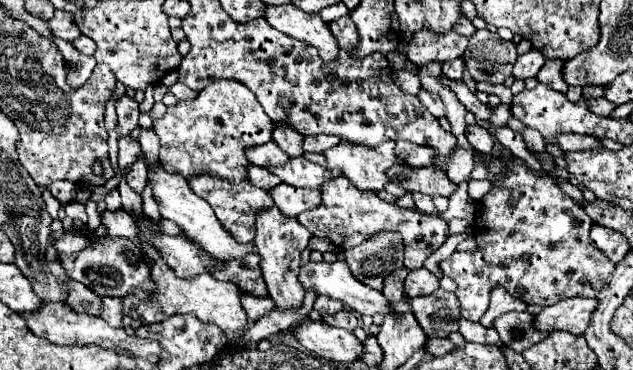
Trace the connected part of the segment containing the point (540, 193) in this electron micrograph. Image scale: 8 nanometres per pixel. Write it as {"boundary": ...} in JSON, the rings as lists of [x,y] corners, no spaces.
{"boundary":[[[497,156],[485,162],[487,166],[487,180],[493,182],[491,188],[481,198],[481,216],[477,216],[479,226],[473,228],[475,232],[475,248],[468,251],[455,251],[447,260],[441,262],[441,270],[445,276],[457,282],[457,298],[461,316],[471,322],[479,322],[489,306],[489,294],[493,288],[503,286],[507,292],[525,304],[537,304],[541,308],[553,306],[559,300],[583,296],[583,298],[597,298],[599,290],[603,288],[607,276],[613,272],[615,264],[605,258],[599,248],[593,248],[589,240],[589,230],[593,220],[589,220],[587,212],[575,204],[551,176],[533,172],[525,160],[517,156]]]}

